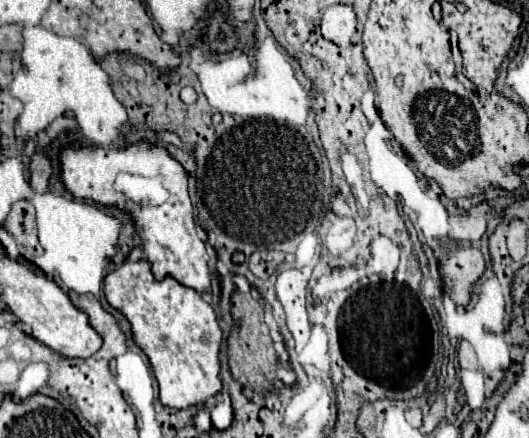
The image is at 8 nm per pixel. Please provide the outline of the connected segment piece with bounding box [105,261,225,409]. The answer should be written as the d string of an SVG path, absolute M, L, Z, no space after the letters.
M147 261L123 263L105 277L105 297L131 323L135 343L151 361L153 375L159 383L159 401L173 409L205 405L211 395L223 393L219 347L223 341L221 327L213 307L189 287L165 277L157 281Z

